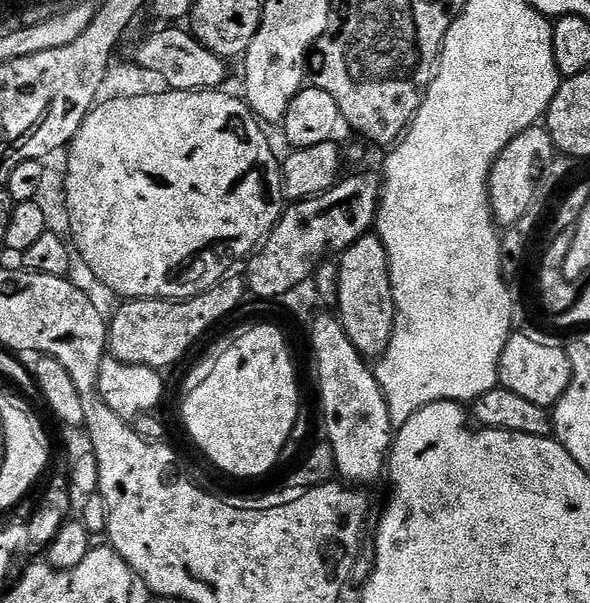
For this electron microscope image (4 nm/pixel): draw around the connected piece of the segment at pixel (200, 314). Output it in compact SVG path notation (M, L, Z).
M238 276L218 282L213 289L208 289L197 297L125 300L121 304L124 306L110 317L107 352L122 363L167 370L167 365L182 360L191 351L192 344L211 325L216 325L223 317L230 316L243 303L244 295L246 296L246 285Z

